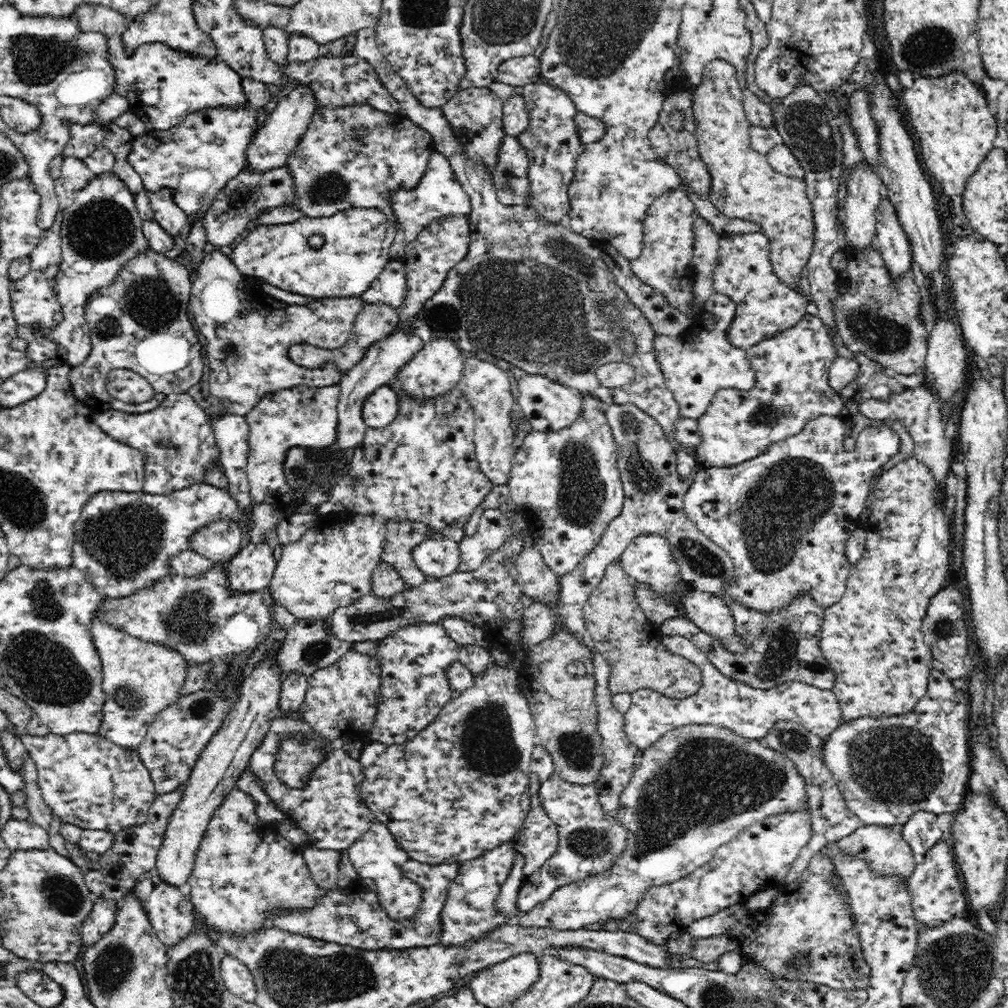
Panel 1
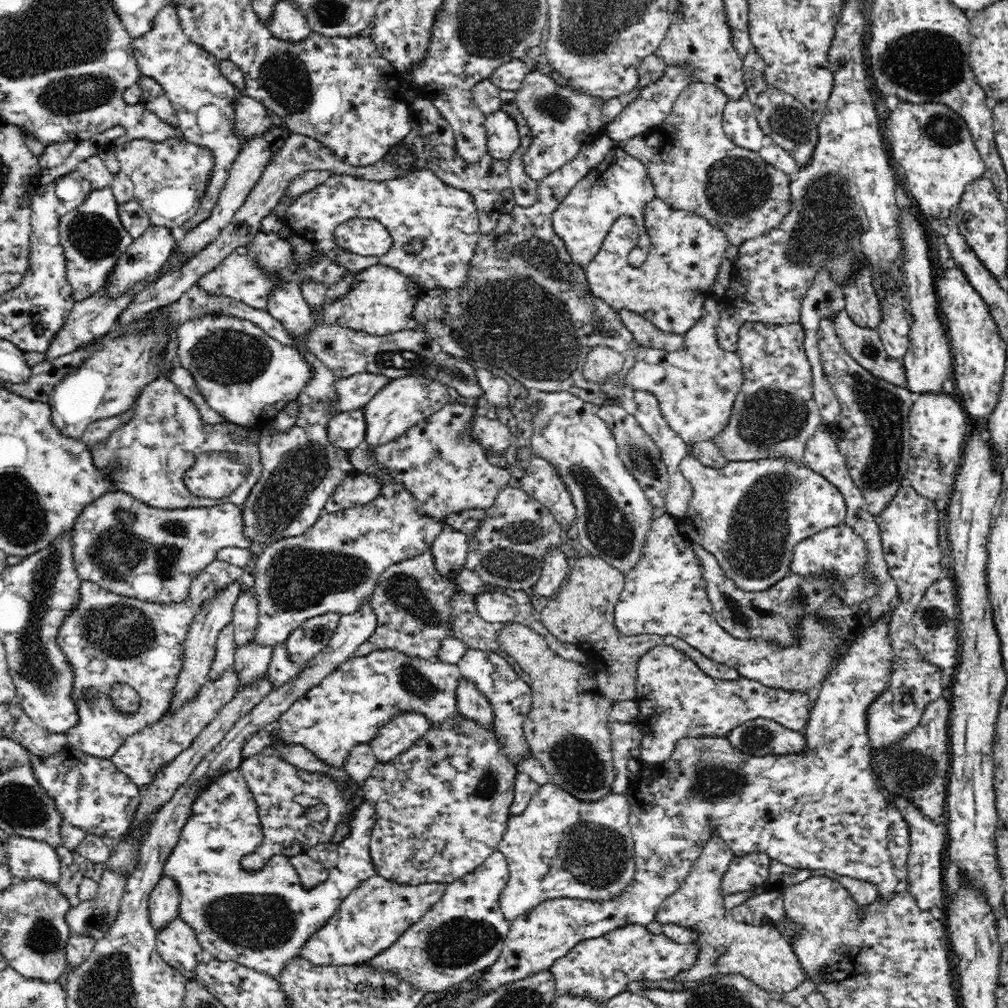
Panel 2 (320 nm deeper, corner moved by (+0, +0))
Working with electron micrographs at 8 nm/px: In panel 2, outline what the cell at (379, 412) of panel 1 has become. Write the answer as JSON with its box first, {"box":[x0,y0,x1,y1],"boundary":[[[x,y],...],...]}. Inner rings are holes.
{"box":[328,405,368,451],"boundary":[[[361,405],[360,408],[354,408],[328,419],[329,436],[332,437],[333,443],[350,451],[362,447],[367,440],[368,425],[365,416],[365,408]]]}

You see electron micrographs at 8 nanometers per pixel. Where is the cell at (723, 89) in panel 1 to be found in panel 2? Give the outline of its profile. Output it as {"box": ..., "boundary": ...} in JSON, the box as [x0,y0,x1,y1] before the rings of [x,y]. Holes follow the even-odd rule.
{"box":[621,82,794,245],"boundary":[[[689,82],[686,88],[683,88],[682,92],[678,94],[678,98],[672,105],[672,112],[668,114],[663,123],[660,123],[656,128],[646,131],[644,134],[635,136],[633,139],[621,143],[621,147],[625,149],[627,153],[634,156],[634,158],[640,159],[645,166],[648,167],[654,186],[657,189],[658,198],[666,201],[666,204],[671,208],[680,211],[694,212],[696,215],[708,220],[710,225],[720,230],[728,238],[730,243],[741,245],[746,240],[761,236],[763,233],[768,233],[774,228],[781,227],[786,216],[790,216],[790,212],[794,210],[794,194],[791,188],[793,176],[789,176],[787,173],[778,170],[775,166],[769,165],[761,157],[759,151],[751,151],[747,148],[742,148],[734,141],[730,140],[730,137],[726,135],[725,128],[723,127],[723,114],[729,102],[729,96],[717,84]]]}

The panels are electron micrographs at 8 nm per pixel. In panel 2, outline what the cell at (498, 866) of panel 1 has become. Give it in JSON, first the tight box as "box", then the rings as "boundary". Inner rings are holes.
{"box":[371,850,511,992],"boundary":[[[496,850],[482,864],[479,864],[478,868],[447,883],[444,894],[438,902],[392,947],[376,956],[371,963],[377,964],[378,968],[390,968],[393,972],[402,972],[409,977],[409,980],[416,981],[421,988],[429,988],[431,992],[442,992],[468,980],[476,972],[486,971],[502,955],[506,935],[511,929],[511,921],[505,917],[501,909],[501,894],[508,881],[507,858],[503,852]]]}

